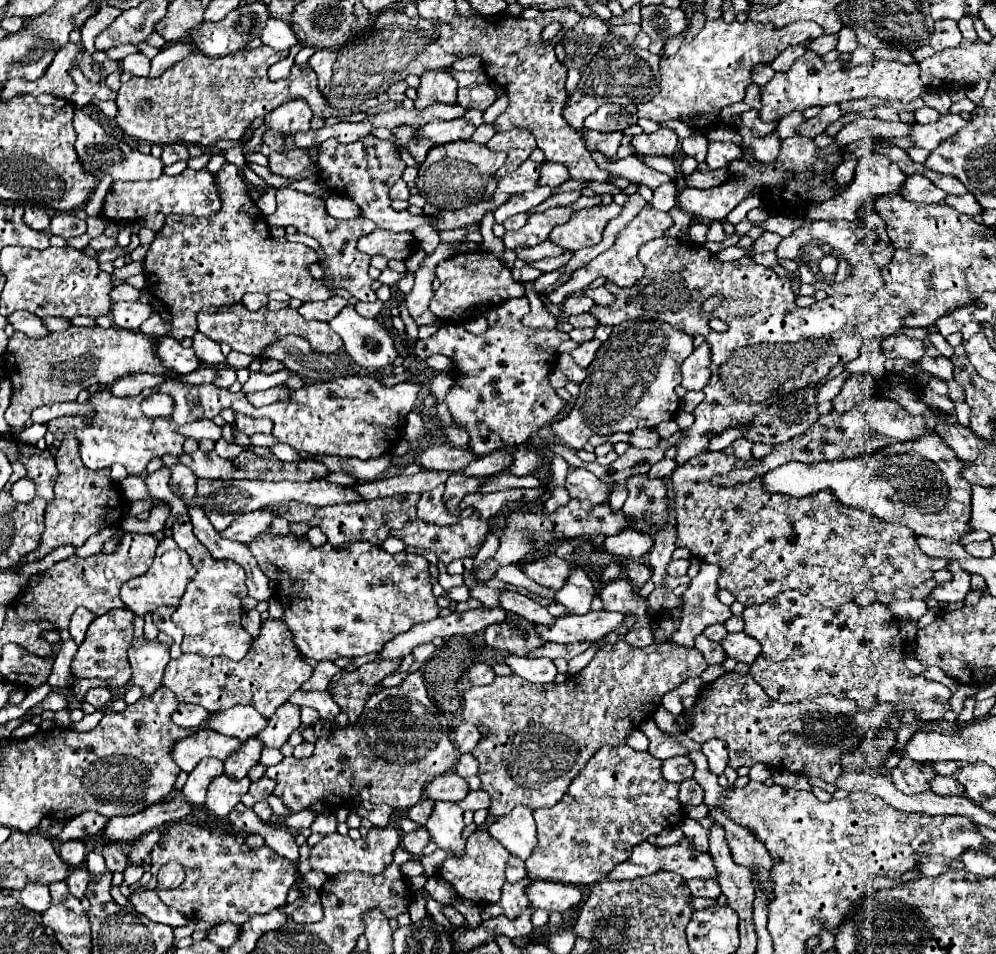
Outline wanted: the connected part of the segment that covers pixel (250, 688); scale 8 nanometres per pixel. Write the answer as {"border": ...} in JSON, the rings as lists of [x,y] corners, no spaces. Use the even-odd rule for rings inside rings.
{"border":[[[268,618],[260,626],[260,636],[252,640],[248,654],[236,662],[230,658],[206,658],[200,654],[182,654],[170,660],[162,684],[170,688],[178,702],[194,702],[206,710],[228,708],[236,704],[250,704],[260,714],[272,716],[300,686],[312,676],[314,668],[302,658],[296,644],[292,644],[292,632],[282,620]]]}

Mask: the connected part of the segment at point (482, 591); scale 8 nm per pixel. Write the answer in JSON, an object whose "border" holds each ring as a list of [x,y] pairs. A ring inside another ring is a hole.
{"border":[[[476,586],[474,590],[470,590],[470,596],[472,598],[476,598],[476,600],[480,600],[484,606],[500,606],[498,604],[498,598],[500,598],[500,594],[502,592],[506,592],[504,588],[488,588],[488,586]]]}

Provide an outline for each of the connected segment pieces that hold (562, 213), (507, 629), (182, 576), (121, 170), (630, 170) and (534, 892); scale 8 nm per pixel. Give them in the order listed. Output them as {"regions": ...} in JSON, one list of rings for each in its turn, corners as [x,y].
{"regions":[[[[558,206],[558,208],[548,208],[540,214],[532,214],[528,218],[528,222],[516,230],[516,232],[506,232],[502,236],[502,242],[506,248],[518,248],[518,246],[536,246],[540,242],[544,242],[548,238],[548,234],[552,232],[554,226],[562,224],[562,222],[568,222],[570,214],[574,210],[572,208],[564,208],[564,206]]],[[[508,614],[508,622],[488,626],[484,640],[496,650],[516,656],[526,656],[530,650],[542,646],[542,638],[536,634],[534,624],[530,624],[526,618],[520,618],[518,614]]],[[[168,536],[158,544],[156,558],[154,558],[150,570],[138,578],[124,582],[124,586],[120,588],[120,600],[136,616],[144,618],[146,614],[154,612],[160,606],[178,606],[188,582],[192,582],[192,576],[196,576],[196,568],[192,568],[192,560],[188,558],[188,554],[184,550],[180,550],[180,546],[176,546],[174,538]]],[[[76,110],[74,114],[74,128],[76,128],[76,154],[80,158],[80,164],[84,166],[86,174],[92,174],[96,178],[102,176],[112,176],[114,180],[156,180],[162,176],[162,160],[154,158],[154,156],[144,156],[142,152],[138,152],[136,148],[130,148],[126,142],[106,134],[106,130],[94,122],[88,114],[84,114],[82,110]]],[[[588,150],[588,152],[592,154],[594,162],[598,162],[598,166],[602,170],[606,170],[608,174],[618,176],[618,178],[626,178],[626,180],[636,180],[638,184],[646,184],[650,190],[656,190],[660,184],[674,182],[674,178],[670,178],[658,170],[648,168],[644,162],[640,162],[634,156],[628,156],[622,160],[610,160],[604,154],[600,154],[598,150]]],[[[532,880],[526,886],[526,894],[532,908],[556,910],[560,914],[582,904],[582,892],[576,886],[560,884],[560,882]]]]}

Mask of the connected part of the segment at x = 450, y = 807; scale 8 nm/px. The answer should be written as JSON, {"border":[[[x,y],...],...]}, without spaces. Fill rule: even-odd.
{"border":[[[436,802],[430,820],[426,822],[426,830],[432,838],[432,842],[438,844],[438,848],[452,852],[454,856],[464,856],[466,850],[466,838],[462,836],[464,830],[462,810],[456,802]]]}

